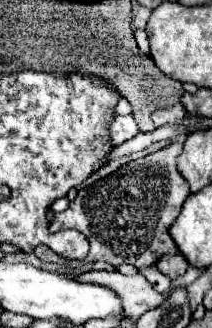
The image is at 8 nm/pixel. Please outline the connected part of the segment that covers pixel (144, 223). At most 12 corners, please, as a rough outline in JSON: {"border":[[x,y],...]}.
{"border":[[182,145],[80,189],[50,231],[90,241],[84,263],[150,267],[190,195]]}

